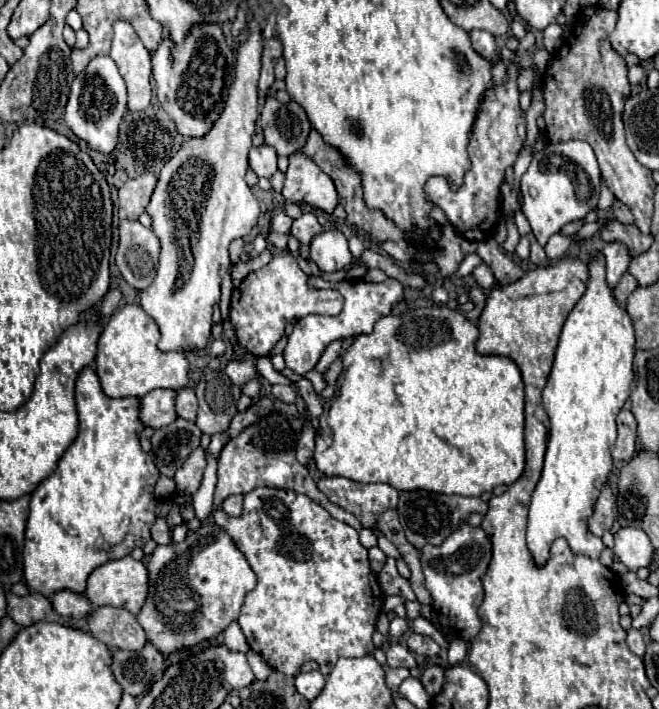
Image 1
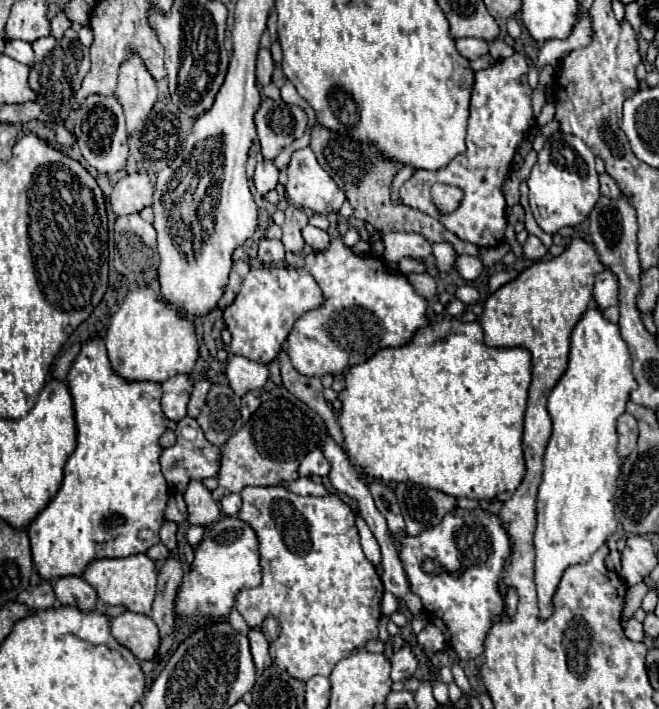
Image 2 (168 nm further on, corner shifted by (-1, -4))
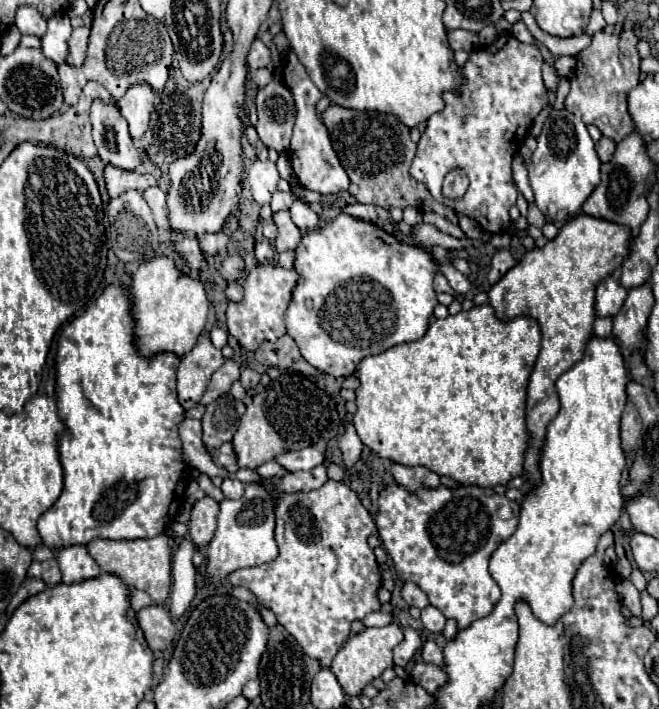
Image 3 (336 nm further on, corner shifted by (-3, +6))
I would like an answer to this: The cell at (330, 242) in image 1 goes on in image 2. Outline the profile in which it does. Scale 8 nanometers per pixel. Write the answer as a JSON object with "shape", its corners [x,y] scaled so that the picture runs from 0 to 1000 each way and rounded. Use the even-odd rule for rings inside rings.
{"shape":[[[464,317],[458,323],[458,334],[480,357],[492,357],[498,351],[498,346],[501,346],[501,331],[495,326],[489,326],[489,323],[473,320],[473,317]]]}

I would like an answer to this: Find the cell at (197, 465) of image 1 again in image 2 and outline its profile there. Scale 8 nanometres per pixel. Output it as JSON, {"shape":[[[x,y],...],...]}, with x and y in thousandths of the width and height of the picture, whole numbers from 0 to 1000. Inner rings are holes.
{"shape":[[[291,676],[279,693],[279,707],[285,715],[285,735],[294,740],[322,740],[334,729],[334,715],[322,701],[322,693],[310,687],[303,676]]]}

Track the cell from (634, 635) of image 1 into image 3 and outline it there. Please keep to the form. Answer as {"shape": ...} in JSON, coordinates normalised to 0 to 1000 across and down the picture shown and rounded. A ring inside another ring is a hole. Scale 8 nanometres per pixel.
{"shape":[[[941,817],[935,822],[935,836],[941,842],[941,848],[959,862],[962,870],[974,867],[974,853],[971,853],[971,834],[959,825],[956,817]]]}

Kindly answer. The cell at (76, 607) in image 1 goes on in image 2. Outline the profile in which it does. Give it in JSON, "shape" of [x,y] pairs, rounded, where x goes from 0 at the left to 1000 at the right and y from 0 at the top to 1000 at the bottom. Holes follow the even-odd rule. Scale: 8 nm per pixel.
{"shape":[[[94,814],[82,822],[82,836],[91,853],[118,856],[124,865],[146,859],[146,834],[124,814]]]}

